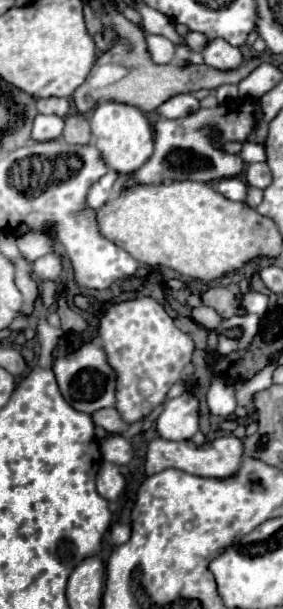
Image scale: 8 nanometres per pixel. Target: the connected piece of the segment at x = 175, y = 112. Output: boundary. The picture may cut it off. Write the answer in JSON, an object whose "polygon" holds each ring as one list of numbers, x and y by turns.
{"polygon":[[179,93,179,95,169,97,169,101,161,103,155,111,167,119,179,119,179,117,185,117,185,115,197,111,197,109,199,109,199,101,191,93]]}

